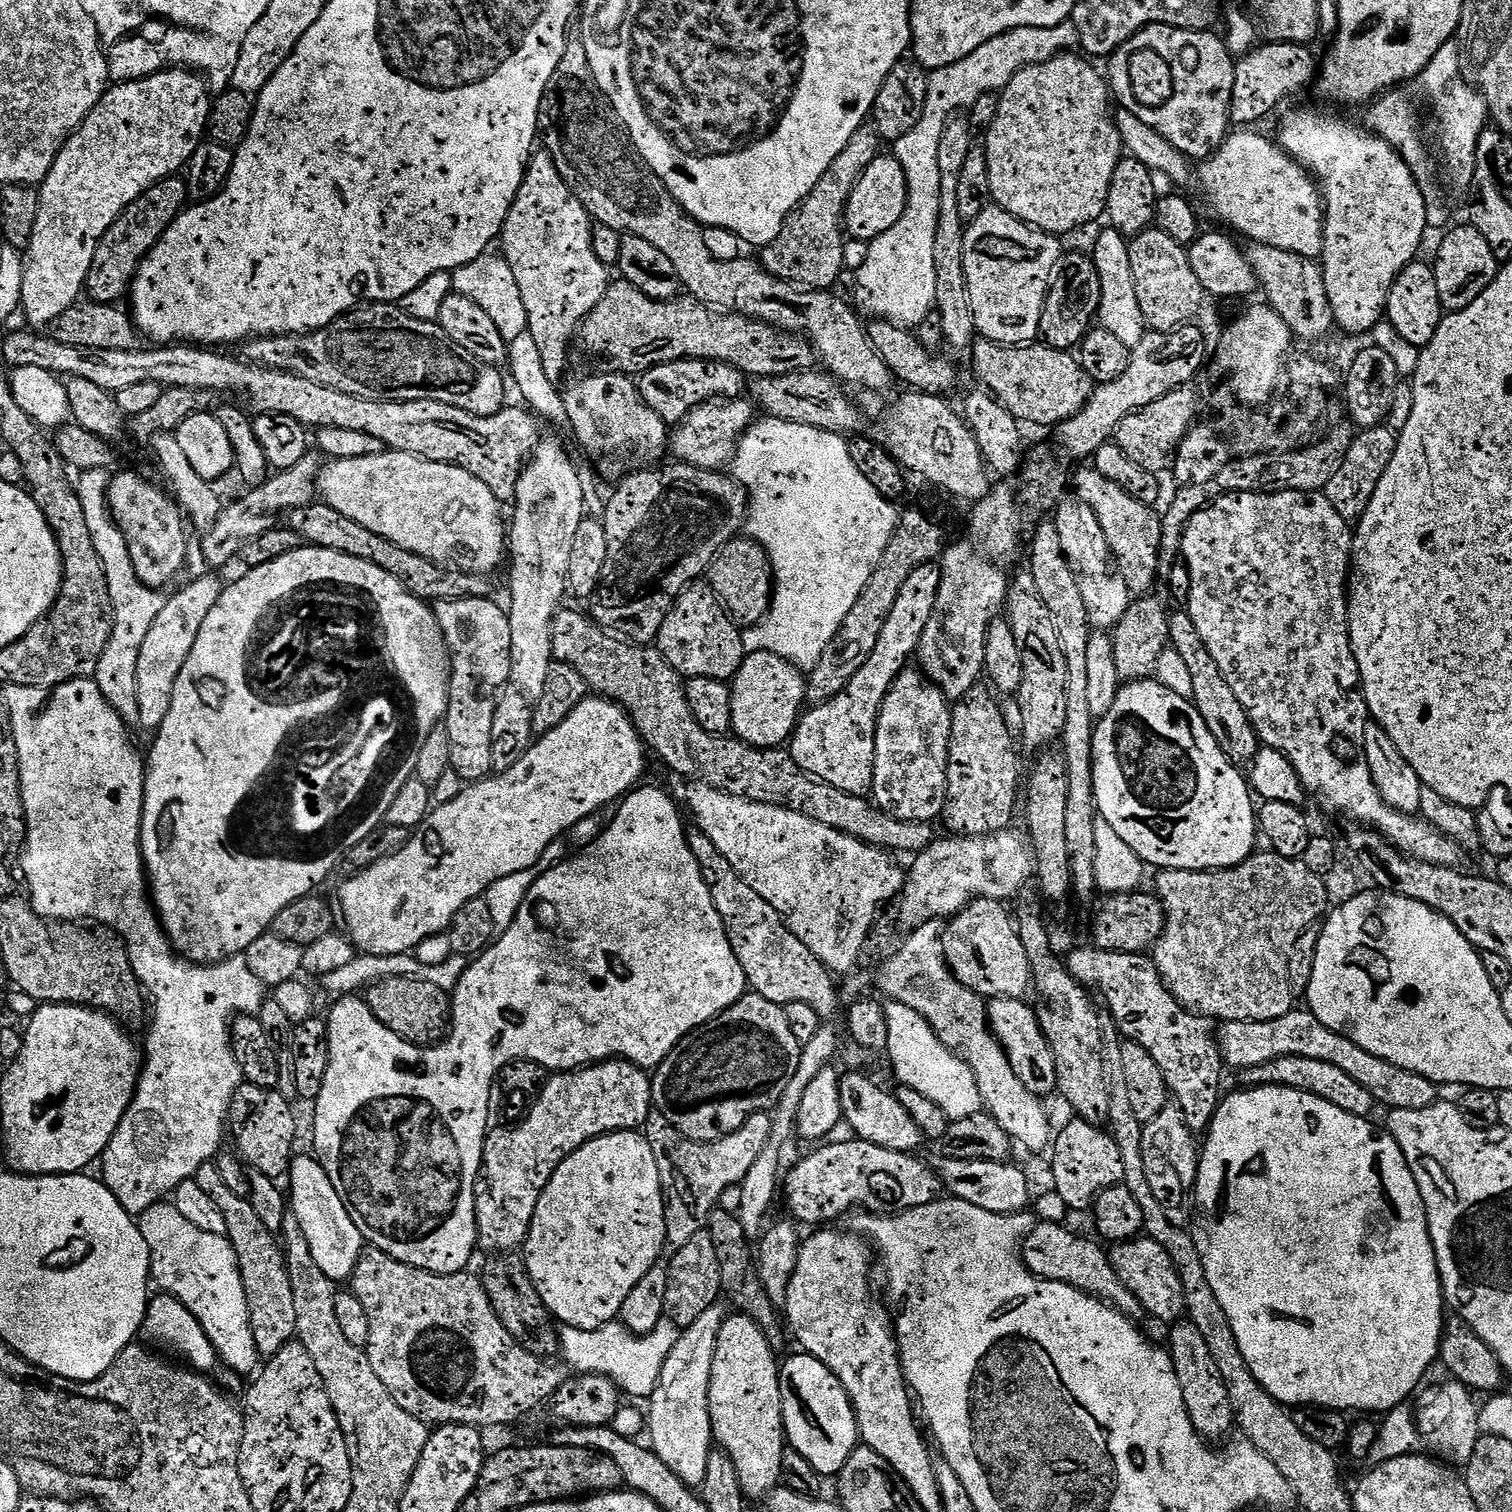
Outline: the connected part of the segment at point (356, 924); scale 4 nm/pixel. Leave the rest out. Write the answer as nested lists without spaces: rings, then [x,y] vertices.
[[[599,694],[589,695],[574,710],[570,710],[569,717],[560,726],[550,730],[549,733],[539,737],[530,745],[528,753],[522,758],[518,758],[518,762],[514,762],[514,766],[510,766],[510,770],[493,774],[486,780],[469,783],[462,790],[462,794],[458,794],[458,798],[454,798],[454,802],[435,805],[424,823],[409,835],[406,846],[402,846],[394,854],[374,862],[374,866],[362,870],[357,876],[349,876],[343,881],[345,884],[340,888],[341,909],[339,908],[339,911],[342,913],[343,923],[344,920],[348,923],[346,935],[355,944],[357,953],[366,956],[389,956],[390,954],[402,954],[403,952],[412,954],[415,953],[416,947],[423,940],[431,940],[447,933],[454,922],[454,918],[462,910],[462,906],[466,906],[466,902],[481,899],[487,893],[491,884],[502,878],[510,878],[510,874],[514,874],[518,870],[537,867],[544,851],[553,842],[561,839],[565,835],[563,832],[570,831],[575,824],[582,823],[587,816],[594,815],[599,808],[604,808],[607,804],[612,803],[612,805],[615,805],[617,801],[627,796],[633,788],[637,787],[641,783],[640,775],[644,772],[644,752],[646,753],[646,745],[639,732],[637,732],[635,725],[632,724],[632,719],[628,716],[628,713],[615,700],[607,699]]]

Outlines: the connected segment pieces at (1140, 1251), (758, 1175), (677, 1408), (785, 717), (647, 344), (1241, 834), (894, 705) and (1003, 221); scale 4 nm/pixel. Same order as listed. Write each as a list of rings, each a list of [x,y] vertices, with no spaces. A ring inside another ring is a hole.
[[[1137,1238],[1116,1242],[1111,1245],[1110,1255],[1114,1274],[1122,1280],[1122,1286],[1138,1298],[1145,1313],[1156,1320],[1161,1320],[1164,1326],[1171,1326],[1185,1315],[1182,1282],[1178,1278],[1178,1270],[1174,1270],[1174,1262],[1170,1262],[1170,1254],[1158,1246],[1158,1242],[1147,1238]]]
[[[832,1026],[820,1027],[818,1034],[814,1034],[814,1038],[810,1038],[810,1042],[806,1042],[801,1047],[798,1070],[794,1074],[794,1078],[790,1078],[790,1086],[786,1086],[786,1094],[782,1094],[782,1098],[770,1113],[772,1133],[768,1139],[768,1144],[762,1150],[762,1154],[758,1154],[758,1162],[754,1162],[754,1166],[750,1168],[750,1174],[739,1185],[742,1190],[742,1206],[738,1215],[742,1222],[742,1230],[746,1230],[746,1238],[750,1242],[759,1241],[763,1237],[766,1231],[764,1219],[767,1218],[772,1203],[775,1200],[777,1203],[778,1189],[782,1184],[780,1151],[783,1150],[784,1143],[791,1136],[794,1136],[794,1125],[797,1123],[802,1106],[802,1094],[806,1094],[806,1086],[810,1086],[810,1082],[814,1082],[814,1078],[818,1078],[818,1074],[822,1074],[822,1070],[833,1063],[832,1059],[835,1058],[836,1051],[840,1048],[840,1040],[836,1037],[835,1030],[828,1027]]]
[[[717,1302],[710,1306],[694,1322],[690,1322],[688,1328],[683,1329],[674,1342],[674,1350],[666,1358],[662,1366],[662,1374],[658,1378],[656,1388],[653,1390],[646,1407],[646,1436],[650,1441],[652,1451],[674,1470],[678,1476],[691,1490],[699,1489],[706,1478],[706,1462],[710,1454],[714,1451],[714,1441],[712,1439],[712,1423],[710,1422],[710,1370],[714,1366],[714,1350],[718,1346],[718,1330],[722,1330],[724,1321],[728,1319],[730,1312],[727,1307],[723,1308],[723,1303]]]
[[[750,652],[730,681],[731,735],[751,748],[780,748],[789,743],[806,704],[806,676],[772,652]]]
[[[622,278],[609,283],[602,302],[590,310],[578,329],[579,339],[596,356],[605,356],[613,369],[625,374],[643,374],[656,364],[665,364],[675,360],[717,360],[734,366],[745,377],[785,376],[791,372],[807,372],[817,363],[818,357],[812,341],[795,332],[786,332],[775,328],[773,324],[764,324],[753,320],[751,316],[717,310],[703,304],[701,300],[677,298],[675,300],[652,300],[642,290],[626,283]]]
[[[1155,678],[1125,683],[1114,698],[1110,710],[1106,710],[1106,714],[1095,721],[1092,729],[1092,768],[1095,811],[1099,819],[1110,822],[1110,826],[1114,826],[1114,831],[1118,833],[1118,838],[1122,838],[1122,842],[1126,842],[1126,846],[1130,846],[1130,850],[1134,850],[1134,854],[1138,854],[1145,865],[1152,867],[1153,864],[1153,869],[1156,870],[1173,868],[1211,872],[1218,868],[1238,866],[1246,857],[1252,855],[1258,831],[1258,808],[1255,803],[1252,805],[1254,796],[1245,773],[1235,767],[1219,748],[1192,700],[1174,694],[1174,690],[1166,690],[1166,686],[1159,684]]]
[[[905,670],[896,679],[894,686],[882,702],[876,727],[876,757],[874,758],[874,782],[871,799],[890,818],[902,822],[932,824],[944,814],[944,803],[948,800],[948,751],[952,733],[952,704],[924,678],[919,670]]]
[[[995,206],[982,210],[978,218],[970,221],[964,234],[966,286],[976,330],[983,339],[993,340],[995,344],[1023,346],[1033,343],[1040,336],[1039,319],[1042,318],[1044,299],[1048,296],[1049,285],[1062,255],[1060,244],[1057,237],[1041,228],[1032,228],[1026,222],[1014,218],[1014,214]]]

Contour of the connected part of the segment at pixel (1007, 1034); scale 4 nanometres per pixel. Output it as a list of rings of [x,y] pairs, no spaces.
[[[995,997],[987,1005],[988,1026],[1002,1046],[1006,1058],[1010,1062],[1010,1070],[1018,1076],[1022,1086],[1030,1094],[1047,1098],[1056,1092],[1056,1071],[1054,1070],[1054,1056],[1046,1042],[1044,1032],[1040,1029],[1040,1017],[1037,1009],[1028,1005],[1024,1000]]]

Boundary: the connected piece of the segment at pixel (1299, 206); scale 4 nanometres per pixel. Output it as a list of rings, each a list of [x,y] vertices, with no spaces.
[[[1236,130],[1223,146],[1198,168],[1198,184],[1204,187],[1212,208],[1233,228],[1245,236],[1245,241],[1274,246],[1298,254],[1307,260],[1319,261],[1324,255],[1324,202],[1313,177],[1292,159],[1279,143],[1267,140],[1258,130]]]

